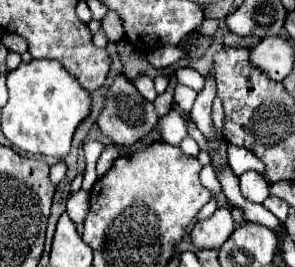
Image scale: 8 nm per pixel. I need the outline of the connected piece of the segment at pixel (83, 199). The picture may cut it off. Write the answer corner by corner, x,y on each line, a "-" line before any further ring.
79,190
79,192
71,194
69,200
67,200
67,216
75,224
81,224
85,220
87,212
89,212
89,192

